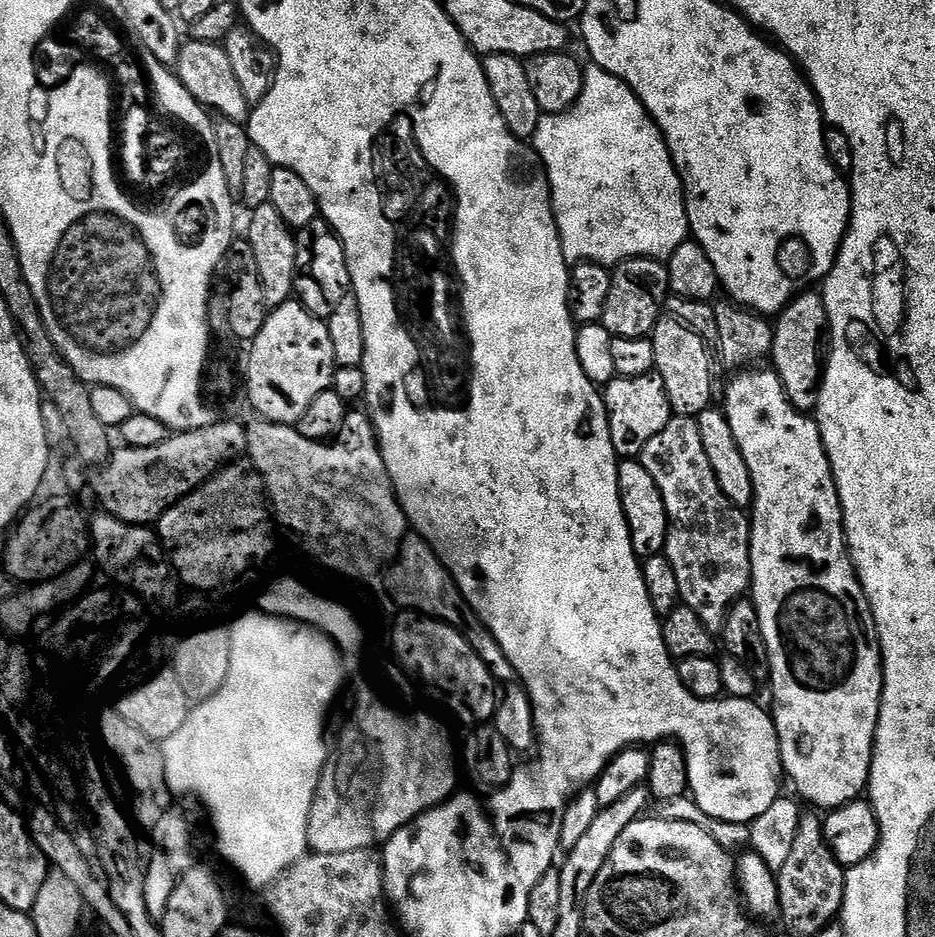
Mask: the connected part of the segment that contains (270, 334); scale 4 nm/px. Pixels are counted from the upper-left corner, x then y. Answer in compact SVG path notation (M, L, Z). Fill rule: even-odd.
M287 300L282 306L271 309L258 334L250 341L246 352L246 396L252 403L257 417L269 420L275 424L290 424L295 426L306 414L306 406L318 398L332 386L332 376L338 367L336 363L336 342L330 338L327 323L321 317L310 314L299 300Z

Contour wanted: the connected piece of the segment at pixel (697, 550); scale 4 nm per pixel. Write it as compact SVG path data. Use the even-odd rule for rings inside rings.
M673 415L666 430L662 430L662 434L658 434L658 438L654 438L646 446L642 453L642 462L646 470L654 474L654 480L658 482L658 488L662 490L666 502L669 519L666 555L675 562L687 591L689 588L693 598L697 600L695 603L705 613L724 614L737 602L745 599L752 586L752 522L749 513L743 507L733 504L725 494L718 474L710 464L710 454L706 452L702 438L699 419Z

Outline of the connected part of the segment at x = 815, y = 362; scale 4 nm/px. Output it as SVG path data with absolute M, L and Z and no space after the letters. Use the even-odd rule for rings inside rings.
M819 291L801 292L792 299L784 311L775 317L774 346L770 357L771 367L780 375L792 405L799 412L815 413L820 405L820 391L824 385L826 345L830 340L828 311Z

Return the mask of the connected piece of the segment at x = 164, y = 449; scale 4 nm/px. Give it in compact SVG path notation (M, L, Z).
M225 418L219 420L216 424L204 424L201 428L189 428L186 432L176 432L175 434L169 435L162 442L158 442L157 444L151 444L150 446L146 446L145 448L129 448L127 446L120 446L113 451L112 455L108 457L107 460L104 461L103 464L99 465L96 477L91 477L90 480L90 488L93 488L96 491L96 496L100 499L99 507L103 509L103 511L108 512L109 515L114 518L121 520L126 524L139 524L141 526L152 526L159 521L160 517L164 515L165 512L168 511L169 508L172 507L173 504L178 503L180 500L183 500L185 496L188 496L191 492L195 490L195 488L200 487L201 484L204 483L205 480L210 479L214 472L220 471L221 468L224 467L225 464L229 463L229 461L236 462L241 459L248 451L248 429L242 423L239 424L239 419L236 418Z

